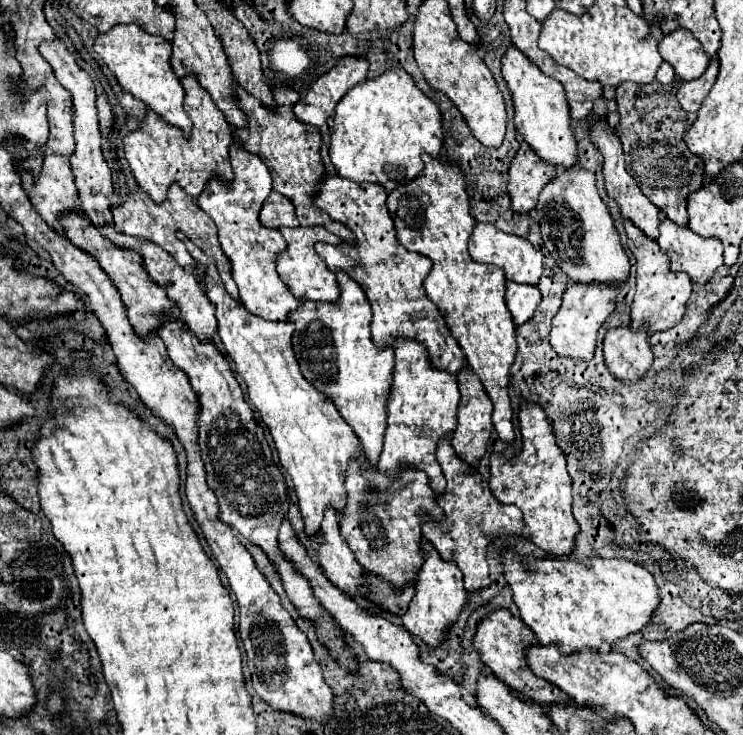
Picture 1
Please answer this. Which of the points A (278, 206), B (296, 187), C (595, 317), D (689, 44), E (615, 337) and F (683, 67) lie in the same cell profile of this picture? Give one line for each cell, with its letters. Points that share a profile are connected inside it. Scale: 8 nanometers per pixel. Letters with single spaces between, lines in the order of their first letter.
A
B
C
D F
E

